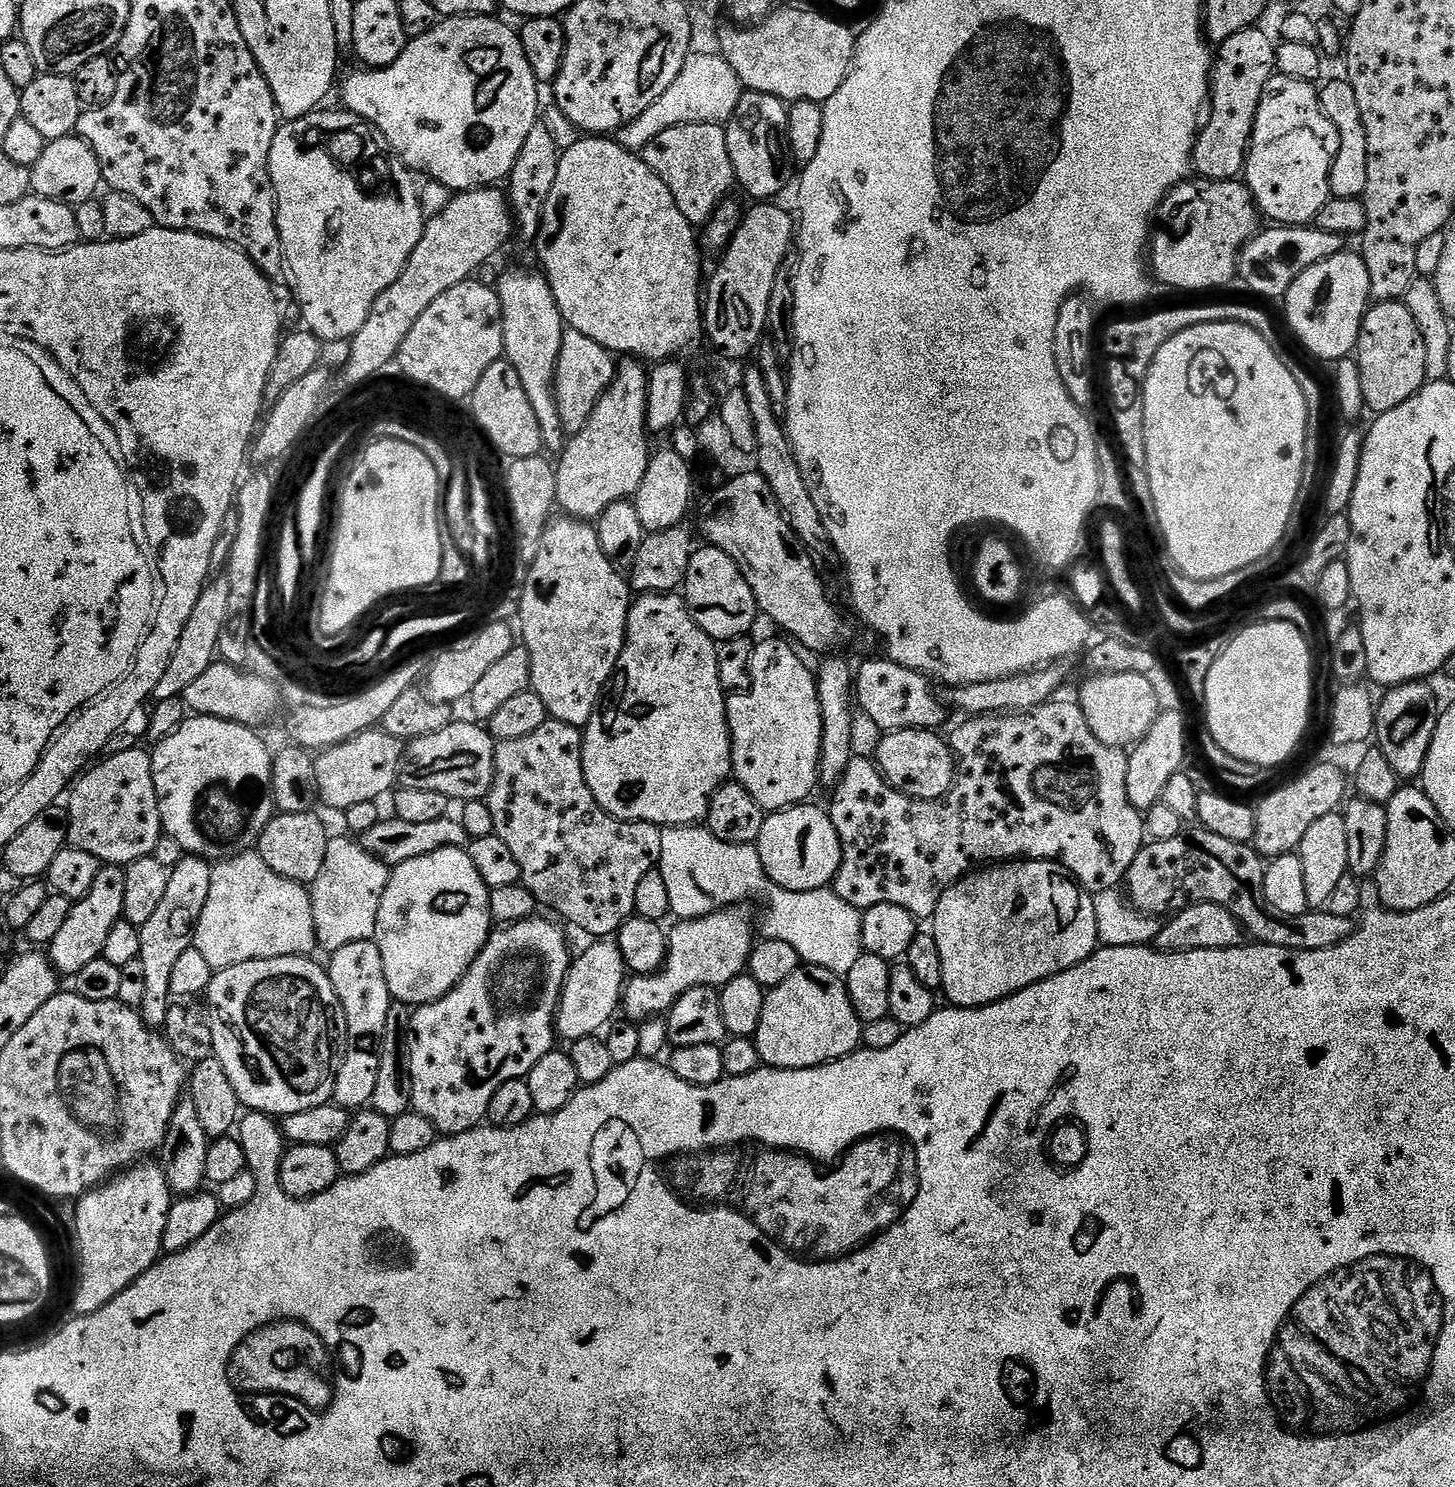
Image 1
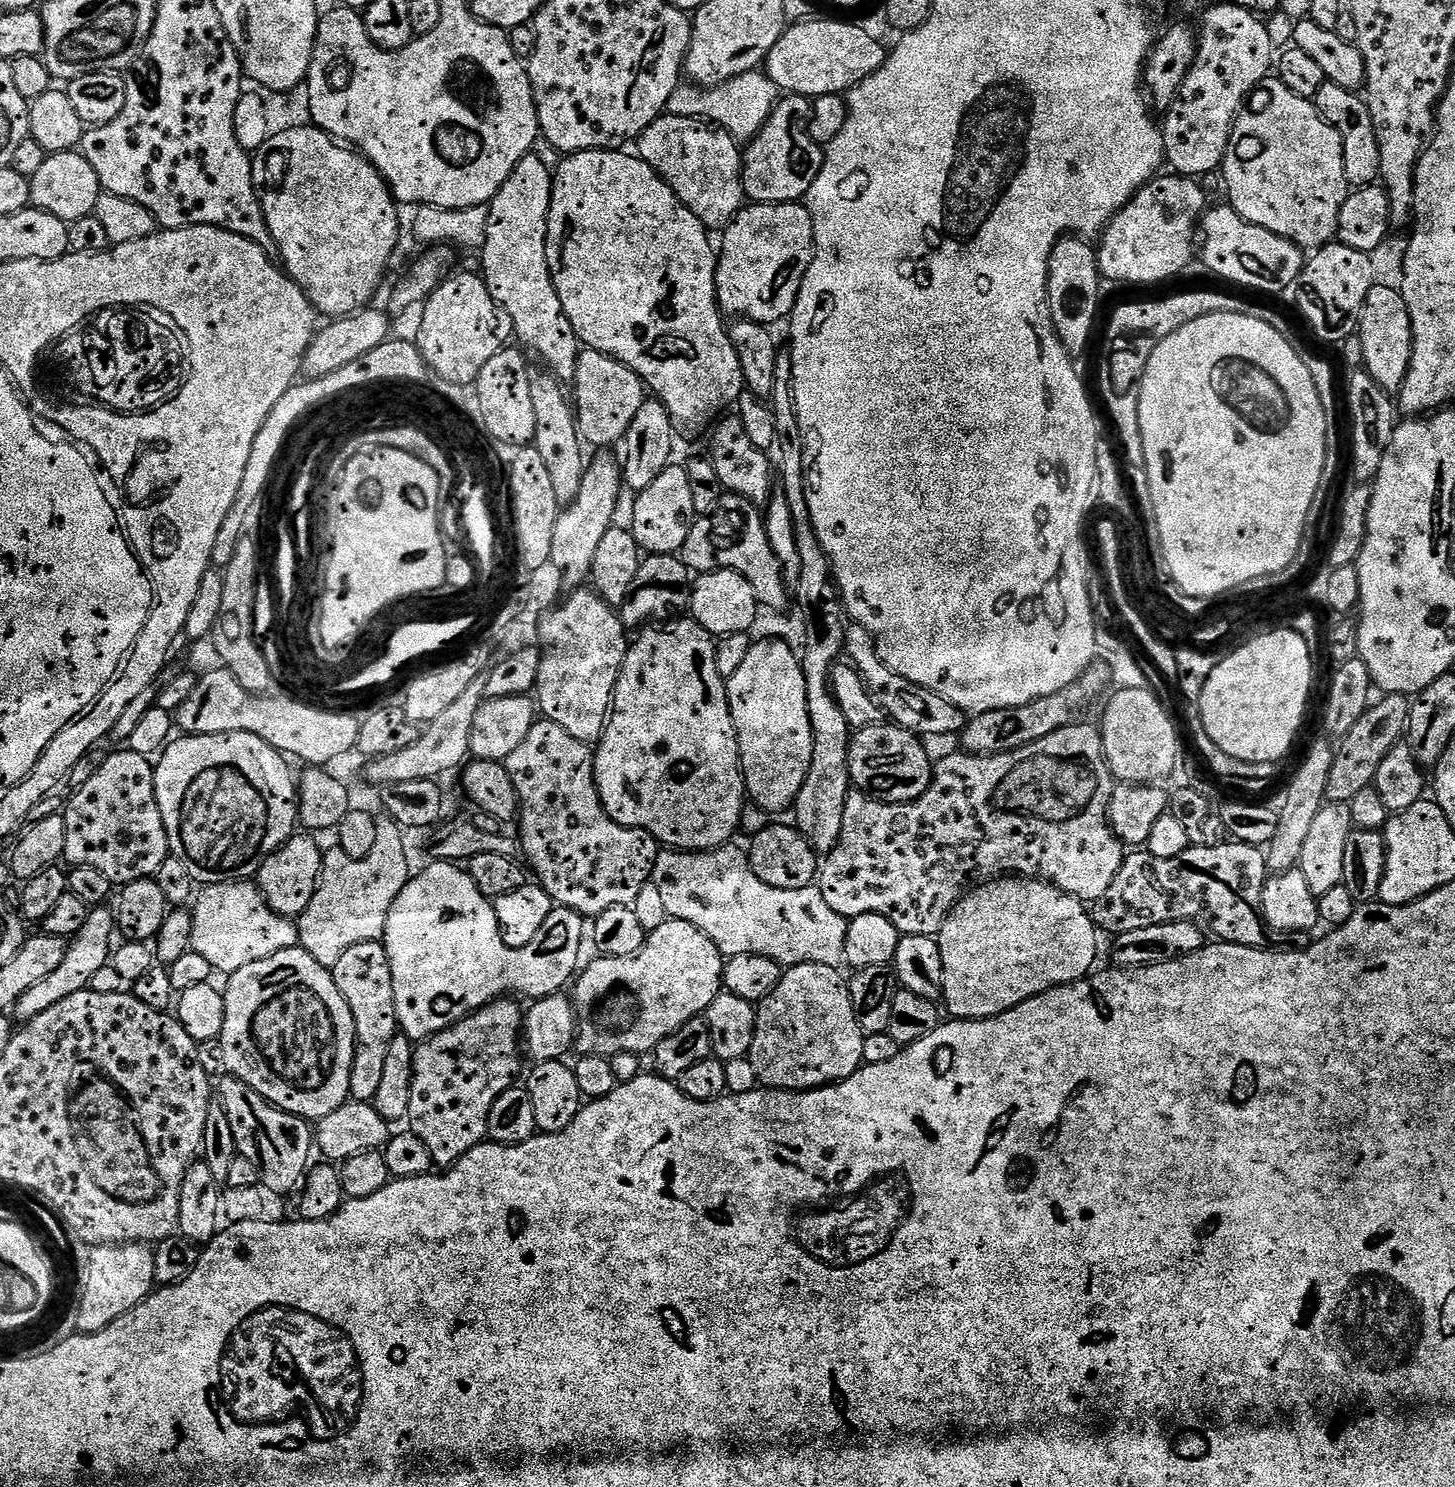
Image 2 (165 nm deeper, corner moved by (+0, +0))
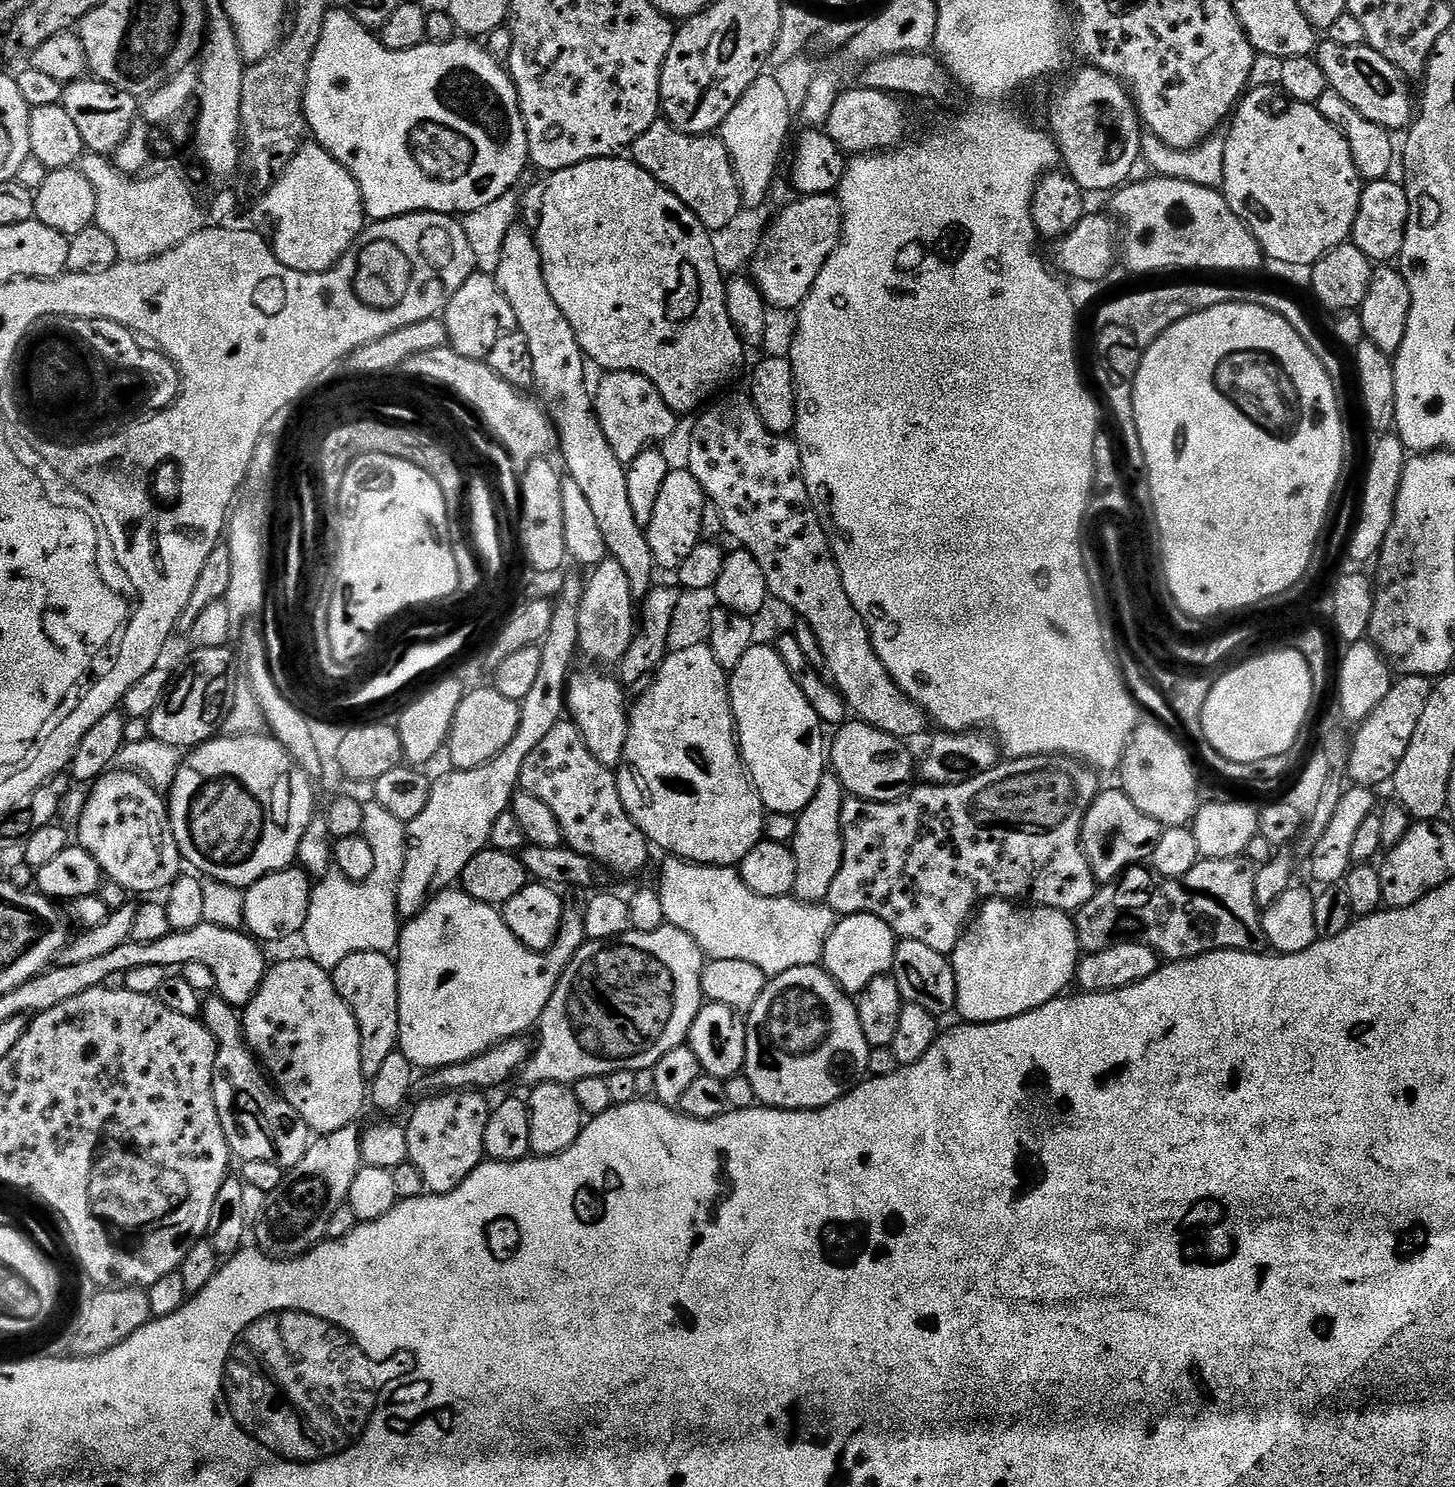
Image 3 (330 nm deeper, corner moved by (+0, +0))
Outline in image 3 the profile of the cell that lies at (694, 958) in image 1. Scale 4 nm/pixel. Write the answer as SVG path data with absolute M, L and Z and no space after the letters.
M665 926L653 932L627 931L613 940L588 940L564 967L558 986L540 1016L540 1041L534 1044L522 1077L528 1086L567 1084L582 1078L607 1077L611 1072L641 1072L652 1068L670 1050L688 1039L694 1018L705 1003L702 970L704 951L682 930Z

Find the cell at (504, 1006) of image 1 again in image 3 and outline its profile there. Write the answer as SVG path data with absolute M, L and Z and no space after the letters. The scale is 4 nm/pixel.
M455 1090L429 1095L406 1120L404 1133L408 1159L422 1174L425 1189L432 1194L446 1194L470 1175L485 1159L484 1135L490 1103L483 1091Z

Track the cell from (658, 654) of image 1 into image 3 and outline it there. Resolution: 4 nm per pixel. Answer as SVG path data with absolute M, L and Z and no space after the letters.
M708 643L689 646L685 649L669 651L668 657L660 663L654 679L643 692L639 693L640 700L631 705L628 713L628 737L626 738L626 750L622 750L622 758L615 769L616 785L622 798L622 806L630 814L630 818L642 830L642 834L653 845L656 844L662 851L668 852L669 857L688 861L690 864L712 864L716 868L730 868L738 866L754 850L754 846L764 839L764 818L766 809L756 793L756 788L749 780L743 760L740 759L740 745L736 739L736 720L732 716L732 699L728 689L729 673L718 666L714 654Z

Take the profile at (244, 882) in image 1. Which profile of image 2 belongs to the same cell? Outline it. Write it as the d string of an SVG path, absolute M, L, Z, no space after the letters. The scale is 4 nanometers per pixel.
M227 880L225 884L209 884L203 891L194 900L191 951L202 954L217 973L237 972L242 966L250 966L250 962L262 962L270 954L299 945L297 921L276 913L255 883Z

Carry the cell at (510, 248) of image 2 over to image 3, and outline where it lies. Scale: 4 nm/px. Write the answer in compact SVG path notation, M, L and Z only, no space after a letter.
M515 226L506 234L495 277L502 294L506 294L506 302L510 302L514 309L517 329L526 334L526 342L530 342L530 358L534 358L532 382L535 391L540 391L539 399L546 405L546 411L556 426L558 452L564 455L563 467L566 472L568 467L567 475L578 482L582 495L590 502L598 527L602 529L602 538L606 538L608 556L626 570L633 597L643 598L652 591L652 575L657 575L658 569L654 554L650 554L645 529L638 526L630 506L630 494L626 490L628 469L618 454L610 450L606 434L602 434L590 384L588 388L584 381L586 357L578 346L570 322L566 322L566 314L562 314L562 310L558 310L558 302L550 298L536 237L527 227Z

